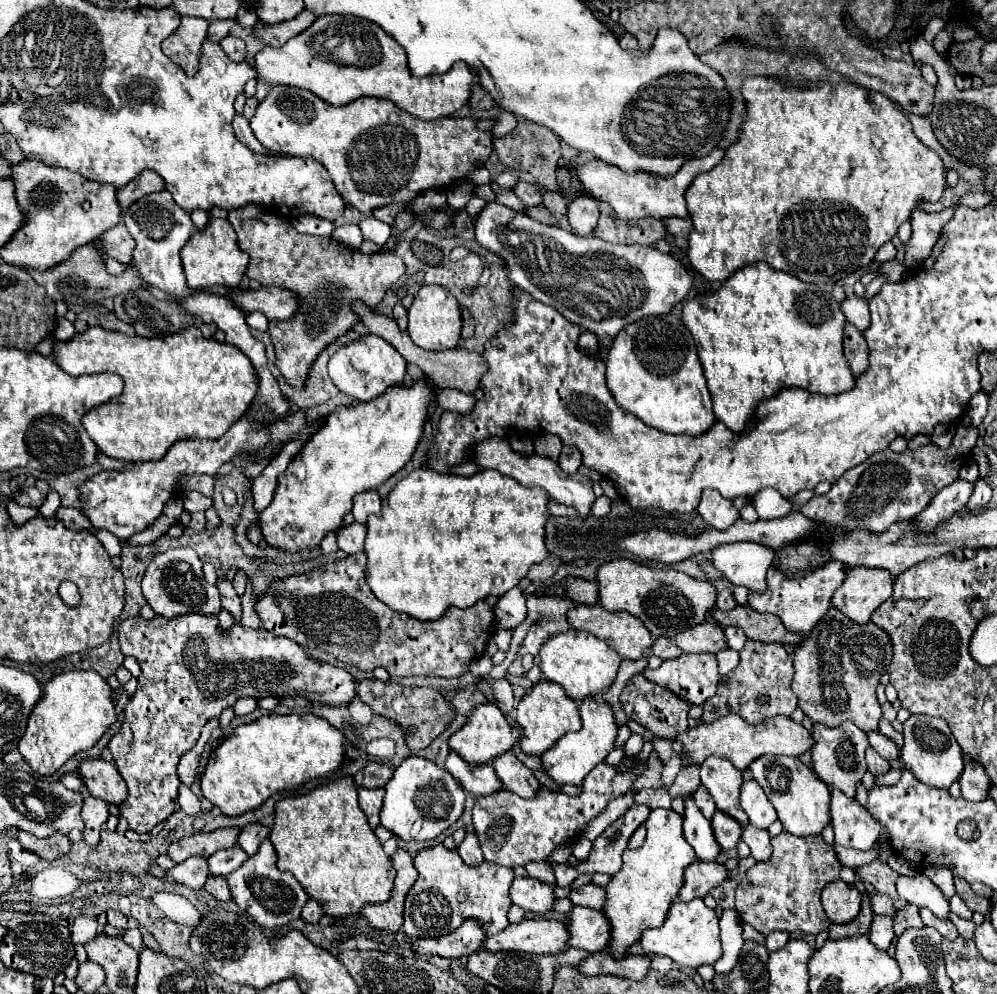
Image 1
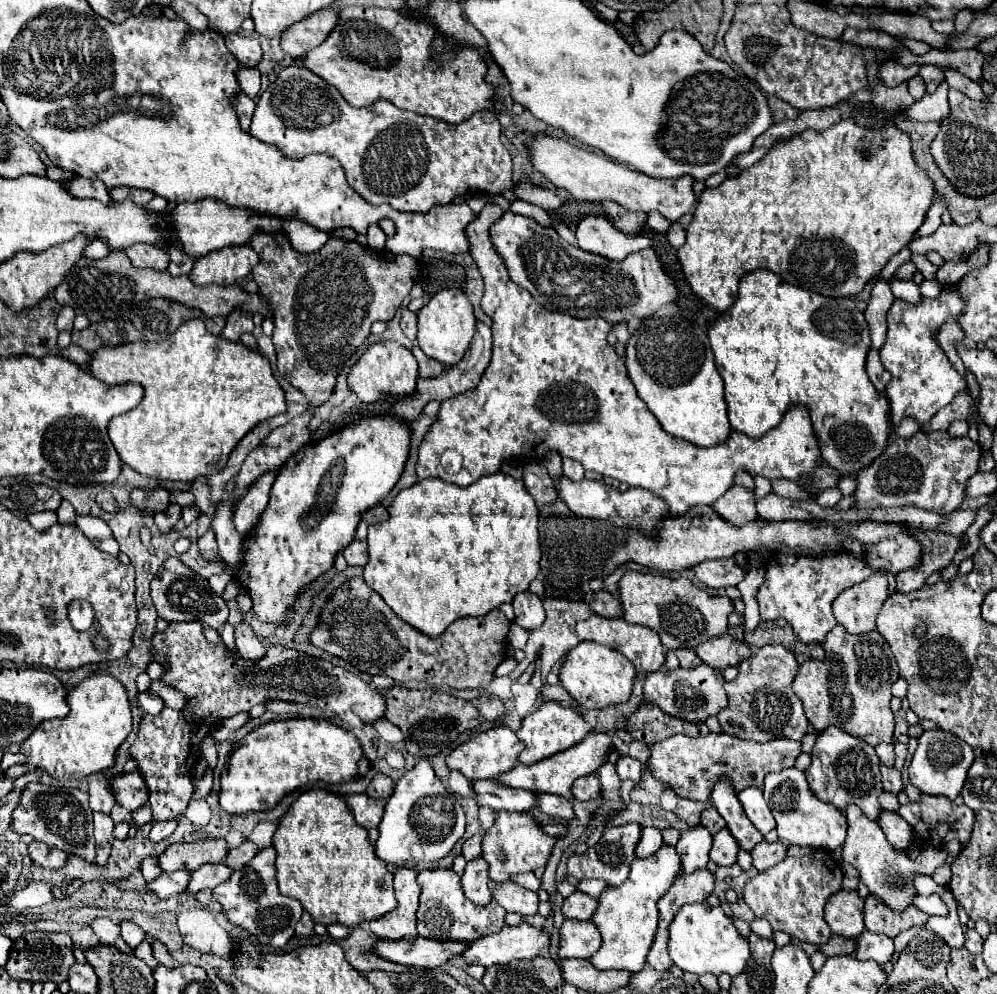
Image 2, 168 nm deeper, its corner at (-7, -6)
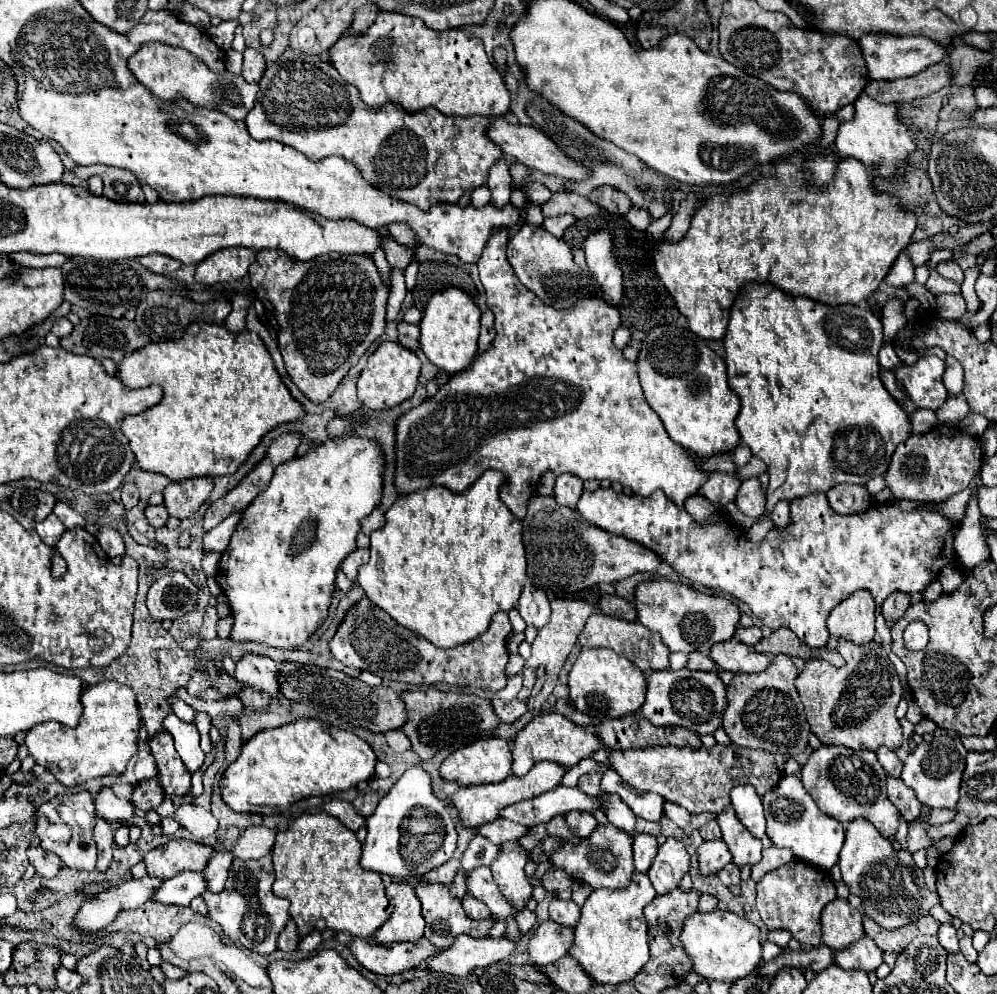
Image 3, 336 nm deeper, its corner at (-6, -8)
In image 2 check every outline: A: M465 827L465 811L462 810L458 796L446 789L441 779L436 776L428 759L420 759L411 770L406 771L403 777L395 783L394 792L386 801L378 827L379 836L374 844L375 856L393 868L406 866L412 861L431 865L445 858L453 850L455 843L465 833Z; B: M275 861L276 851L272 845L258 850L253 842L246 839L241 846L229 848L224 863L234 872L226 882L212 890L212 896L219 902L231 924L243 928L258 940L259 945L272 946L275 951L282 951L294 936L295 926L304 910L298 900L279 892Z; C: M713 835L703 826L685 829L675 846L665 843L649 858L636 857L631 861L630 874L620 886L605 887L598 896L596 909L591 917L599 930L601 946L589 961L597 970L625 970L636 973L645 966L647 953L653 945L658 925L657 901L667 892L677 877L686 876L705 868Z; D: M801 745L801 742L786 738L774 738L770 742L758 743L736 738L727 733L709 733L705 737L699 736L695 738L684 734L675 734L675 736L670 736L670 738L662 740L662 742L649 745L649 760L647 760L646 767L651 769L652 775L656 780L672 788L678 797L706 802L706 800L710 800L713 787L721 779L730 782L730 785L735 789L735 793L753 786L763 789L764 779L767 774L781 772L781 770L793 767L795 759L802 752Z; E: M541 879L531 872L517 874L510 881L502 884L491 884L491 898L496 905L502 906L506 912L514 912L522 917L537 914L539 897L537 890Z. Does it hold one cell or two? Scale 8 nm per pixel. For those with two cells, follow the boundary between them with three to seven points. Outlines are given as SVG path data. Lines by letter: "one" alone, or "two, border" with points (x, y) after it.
A: one
B: two, border (258, 850), (244, 865), (233, 870)
C: two, border (674, 847), (680, 859), (681, 869), (678, 872), (678, 876)
D: one
E: two, border (509, 881), (513, 881), (522, 887), (527, 887), (536, 892)

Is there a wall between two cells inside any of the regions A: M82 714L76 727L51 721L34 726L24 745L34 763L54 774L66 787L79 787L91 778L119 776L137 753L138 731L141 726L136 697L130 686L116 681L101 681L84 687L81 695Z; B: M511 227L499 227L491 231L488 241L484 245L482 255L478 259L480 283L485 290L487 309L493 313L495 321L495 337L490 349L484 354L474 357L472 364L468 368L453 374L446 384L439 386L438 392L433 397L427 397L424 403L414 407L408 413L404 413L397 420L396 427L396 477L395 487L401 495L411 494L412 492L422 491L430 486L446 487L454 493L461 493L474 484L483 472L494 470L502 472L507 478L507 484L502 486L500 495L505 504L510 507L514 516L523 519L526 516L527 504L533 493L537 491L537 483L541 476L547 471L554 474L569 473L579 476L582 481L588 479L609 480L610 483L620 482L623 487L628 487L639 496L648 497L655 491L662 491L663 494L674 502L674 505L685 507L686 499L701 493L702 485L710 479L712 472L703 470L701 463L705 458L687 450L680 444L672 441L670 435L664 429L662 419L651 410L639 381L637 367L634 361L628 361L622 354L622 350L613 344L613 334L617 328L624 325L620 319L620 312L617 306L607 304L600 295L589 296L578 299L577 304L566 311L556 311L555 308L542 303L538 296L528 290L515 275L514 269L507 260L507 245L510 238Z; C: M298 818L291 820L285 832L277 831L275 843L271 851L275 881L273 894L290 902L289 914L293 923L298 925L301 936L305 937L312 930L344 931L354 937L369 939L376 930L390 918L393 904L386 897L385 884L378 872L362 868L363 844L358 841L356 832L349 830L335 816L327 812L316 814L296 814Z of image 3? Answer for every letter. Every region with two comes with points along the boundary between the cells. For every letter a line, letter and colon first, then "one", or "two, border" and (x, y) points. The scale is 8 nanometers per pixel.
A: one
B: one
C: one

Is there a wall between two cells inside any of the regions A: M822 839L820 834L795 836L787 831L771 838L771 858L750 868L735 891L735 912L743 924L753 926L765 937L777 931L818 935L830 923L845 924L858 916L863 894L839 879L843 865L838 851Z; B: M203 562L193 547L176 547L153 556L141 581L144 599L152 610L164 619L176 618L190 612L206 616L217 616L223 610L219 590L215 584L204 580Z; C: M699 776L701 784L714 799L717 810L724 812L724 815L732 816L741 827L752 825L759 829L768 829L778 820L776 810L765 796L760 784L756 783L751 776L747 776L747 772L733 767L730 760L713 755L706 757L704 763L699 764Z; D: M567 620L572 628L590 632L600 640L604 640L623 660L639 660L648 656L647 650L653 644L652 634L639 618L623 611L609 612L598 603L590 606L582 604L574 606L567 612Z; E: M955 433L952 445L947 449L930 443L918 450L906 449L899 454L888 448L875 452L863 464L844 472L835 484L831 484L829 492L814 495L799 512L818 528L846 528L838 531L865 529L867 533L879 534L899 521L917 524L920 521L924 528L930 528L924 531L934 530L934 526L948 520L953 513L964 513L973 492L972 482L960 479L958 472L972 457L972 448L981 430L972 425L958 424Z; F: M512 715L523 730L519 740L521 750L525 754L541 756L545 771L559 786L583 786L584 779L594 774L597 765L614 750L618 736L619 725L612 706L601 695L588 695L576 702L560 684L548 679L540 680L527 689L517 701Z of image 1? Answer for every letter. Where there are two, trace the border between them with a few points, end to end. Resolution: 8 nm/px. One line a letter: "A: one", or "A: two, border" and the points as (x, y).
A: two, border (838, 879), (830, 881), (820, 893), (821, 906), (831, 922)
B: one
C: two, border (746, 775), (740, 784), (739, 805), (746, 814), (749, 824)
D: one
E: two, border (958, 478), (941, 489), (914, 520)
F: two, border (578, 702), (580, 727), (577, 730), (564, 733), (540, 755)

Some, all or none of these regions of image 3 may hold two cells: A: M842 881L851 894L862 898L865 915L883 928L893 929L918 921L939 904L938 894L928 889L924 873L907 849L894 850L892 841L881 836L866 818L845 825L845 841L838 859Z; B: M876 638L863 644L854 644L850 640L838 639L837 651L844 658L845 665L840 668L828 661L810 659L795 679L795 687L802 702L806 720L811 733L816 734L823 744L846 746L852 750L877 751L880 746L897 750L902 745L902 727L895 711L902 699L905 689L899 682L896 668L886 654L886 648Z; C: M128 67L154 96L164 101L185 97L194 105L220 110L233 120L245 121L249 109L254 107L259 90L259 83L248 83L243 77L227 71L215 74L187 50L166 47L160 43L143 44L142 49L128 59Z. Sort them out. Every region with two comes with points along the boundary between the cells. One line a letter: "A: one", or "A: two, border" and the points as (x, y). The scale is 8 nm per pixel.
A: one
B: one
C: one

